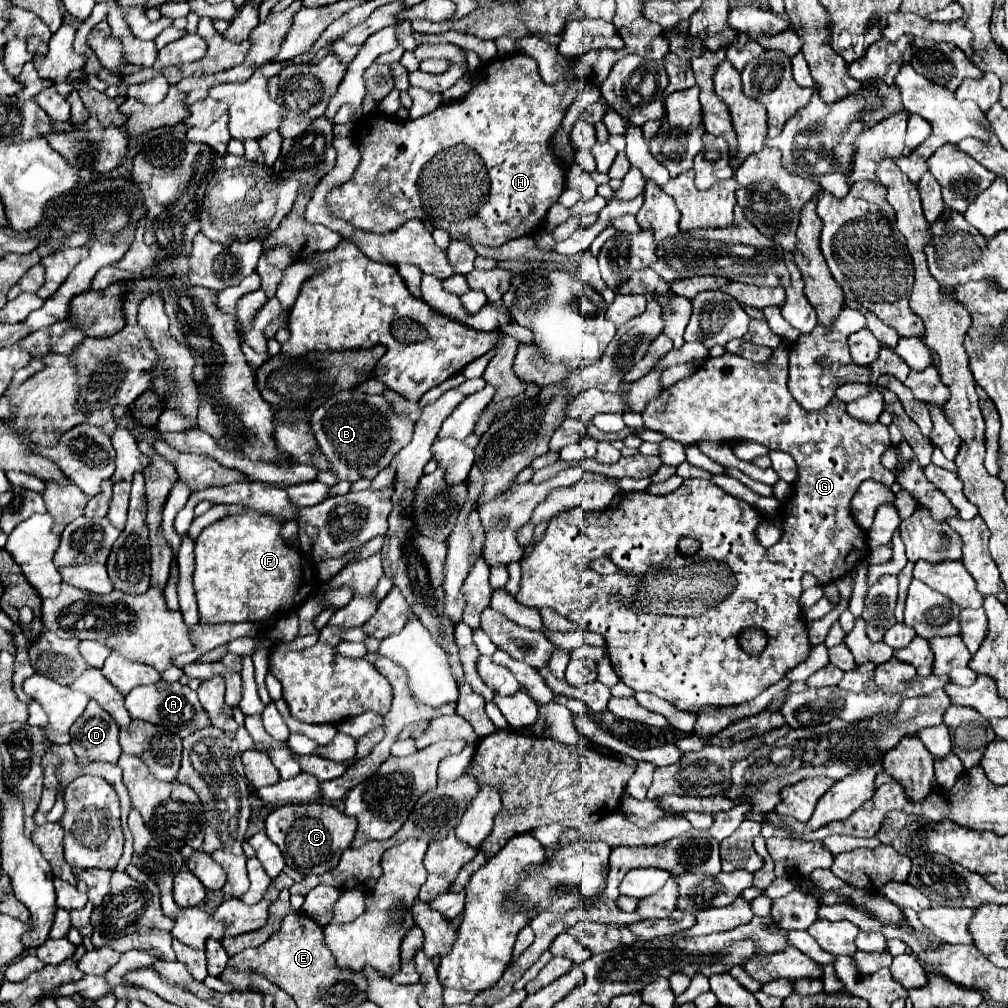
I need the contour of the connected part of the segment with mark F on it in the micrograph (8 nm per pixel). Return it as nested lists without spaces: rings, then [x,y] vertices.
[[[249,510],[239,516],[227,516],[199,534],[193,580],[201,624],[267,624],[269,616],[291,612],[315,594],[317,582],[313,580],[313,568],[303,560],[295,546],[283,542],[279,530],[281,522],[273,516]]]

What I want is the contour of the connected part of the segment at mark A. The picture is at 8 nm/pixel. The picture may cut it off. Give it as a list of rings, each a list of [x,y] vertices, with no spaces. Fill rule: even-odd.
[[[161,680],[157,684],[149,684],[149,686],[137,686],[127,694],[125,706],[127,706],[131,718],[147,720],[147,722],[163,726],[167,730],[175,730],[175,734],[179,734],[179,738],[187,738],[195,730],[203,730],[203,728],[211,726],[207,712],[203,710],[203,706],[199,706],[197,692],[181,682],[169,684],[169,682]]]

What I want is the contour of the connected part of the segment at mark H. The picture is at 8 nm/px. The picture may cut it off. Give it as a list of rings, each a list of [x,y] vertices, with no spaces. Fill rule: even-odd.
[[[513,54],[507,58],[483,62],[471,74],[471,78],[473,88],[467,96],[449,104],[441,104],[437,110],[421,118],[407,122],[387,118],[383,114],[367,114],[359,118],[351,138],[359,148],[361,162],[351,180],[327,194],[329,214],[349,222],[355,228],[375,234],[397,230],[403,222],[409,220],[423,222],[423,198],[419,198],[419,174],[423,174],[423,166],[427,166],[427,162],[431,162],[431,158],[435,158],[439,150],[447,150],[447,146],[467,146],[467,150],[475,150],[475,154],[483,158],[491,190],[487,190],[487,202],[483,202],[483,206],[475,210],[475,218],[467,218],[467,222],[451,222],[451,226],[447,226],[451,238],[469,238],[471,242],[483,246],[501,246],[513,238],[535,234],[535,230],[545,220],[547,210],[559,200],[565,188],[565,166],[553,154],[551,136],[561,126],[567,108],[583,90],[583,82],[579,78],[567,78],[567,82],[559,82],[559,86],[545,86],[543,78],[539,78],[535,60],[525,54]]]

